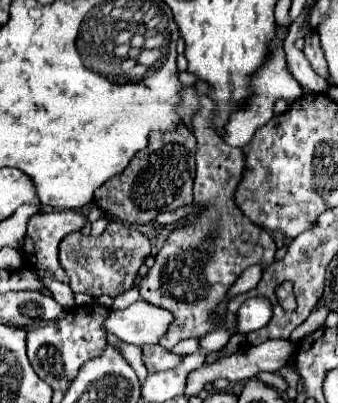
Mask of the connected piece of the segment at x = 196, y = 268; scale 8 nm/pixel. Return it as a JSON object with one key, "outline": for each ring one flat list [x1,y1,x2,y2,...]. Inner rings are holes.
{"outline":[[208,96,200,98,200,108,196,110,196,114,192,116,192,132,196,136,198,142,198,150,196,150,196,178,194,178,194,204,200,206,198,220,192,226,174,230,166,244,160,248,160,252,156,254,156,260,152,264,152,268,148,270,148,274,144,278,156,278,156,282,152,280,144,280,140,286,140,296,142,300,166,308,174,320,168,332,160,338,160,346,162,348,172,348,174,344,178,344,184,338,200,338,206,332,214,330,214,322,212,322,212,310,222,302,222,298,226,296,228,288,236,282,236,278,252,264,264,264,264,268,268,268,274,262,274,254,276,254,276,244,274,240,268,236,268,232,256,224,252,224,234,204,234,190,236,184,240,182,242,170,244,170,244,154,240,148,232,148,226,142,222,142,214,128,212,128,212,112,214,106,210,102]]}

